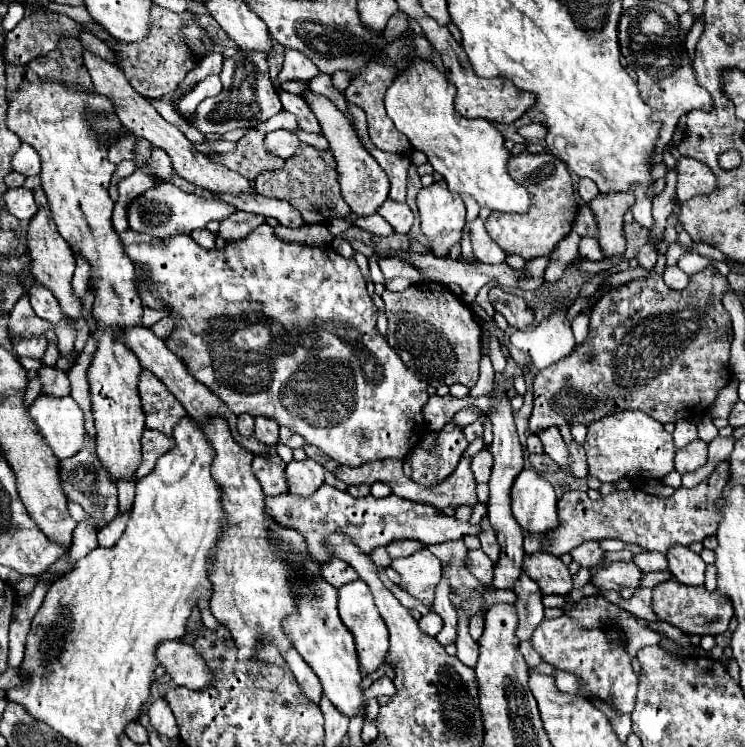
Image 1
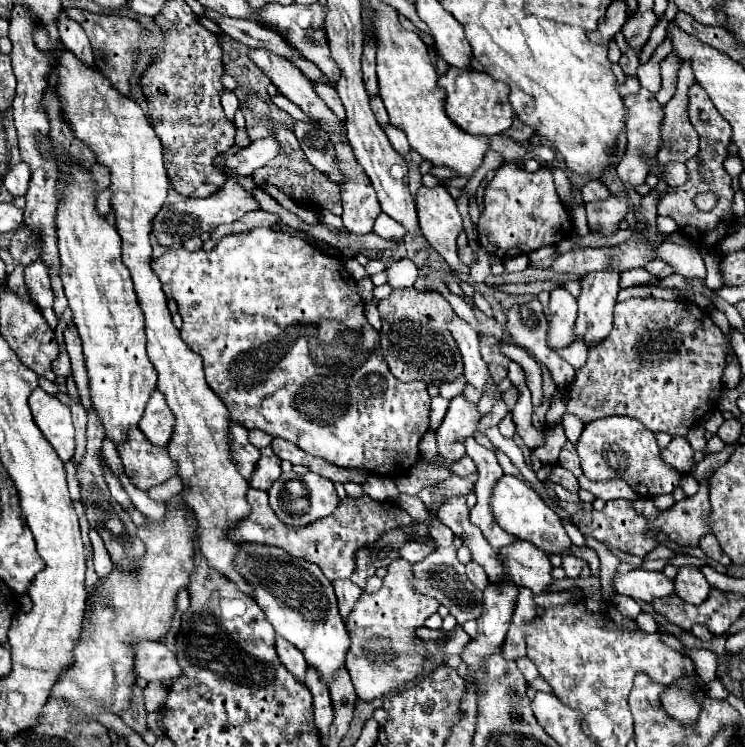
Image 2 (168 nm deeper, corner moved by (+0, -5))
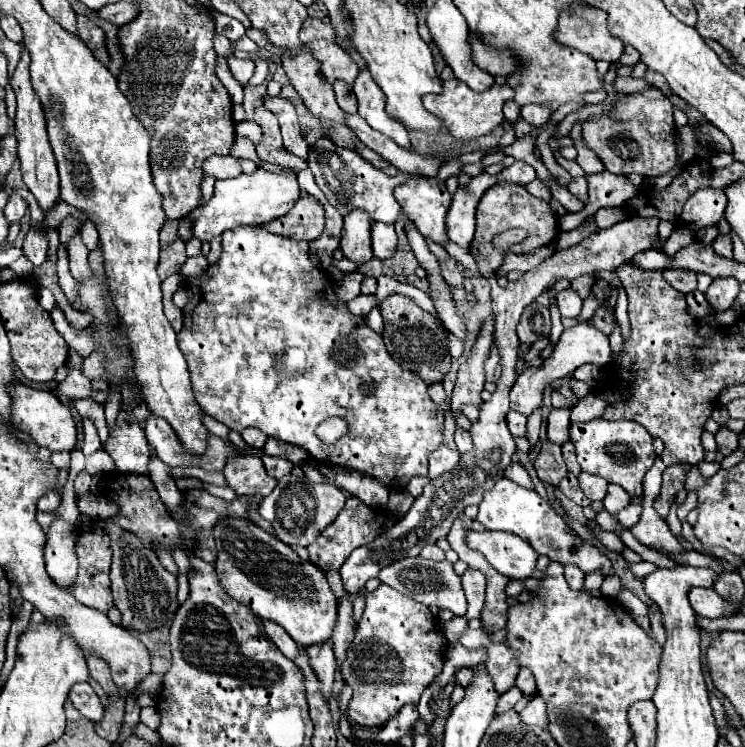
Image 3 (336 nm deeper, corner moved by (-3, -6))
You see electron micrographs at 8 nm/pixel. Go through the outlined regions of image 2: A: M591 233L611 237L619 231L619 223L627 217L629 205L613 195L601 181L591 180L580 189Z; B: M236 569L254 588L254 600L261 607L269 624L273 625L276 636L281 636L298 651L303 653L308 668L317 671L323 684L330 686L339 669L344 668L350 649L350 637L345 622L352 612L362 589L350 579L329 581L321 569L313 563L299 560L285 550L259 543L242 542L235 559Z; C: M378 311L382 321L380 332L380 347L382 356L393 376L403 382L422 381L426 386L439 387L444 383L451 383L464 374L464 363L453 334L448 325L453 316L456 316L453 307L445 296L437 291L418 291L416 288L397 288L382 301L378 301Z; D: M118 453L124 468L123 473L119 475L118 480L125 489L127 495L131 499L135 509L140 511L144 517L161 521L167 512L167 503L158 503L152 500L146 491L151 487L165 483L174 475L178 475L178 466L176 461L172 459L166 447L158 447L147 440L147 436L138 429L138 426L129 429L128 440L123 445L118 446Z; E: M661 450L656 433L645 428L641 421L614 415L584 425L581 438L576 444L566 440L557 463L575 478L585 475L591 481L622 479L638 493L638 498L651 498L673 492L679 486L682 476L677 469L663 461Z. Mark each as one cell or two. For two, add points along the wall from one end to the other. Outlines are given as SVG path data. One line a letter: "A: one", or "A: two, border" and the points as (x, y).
A: two, border (612, 194), (600, 200), (589, 200), (584, 203)
B: two, border (332, 582), (337, 599), (338, 613), (344, 622)
C: one
D: two, border (124, 471), (124, 474), (138, 488), (145, 491)
E: two, border (576, 444), (576, 453), (583, 474)

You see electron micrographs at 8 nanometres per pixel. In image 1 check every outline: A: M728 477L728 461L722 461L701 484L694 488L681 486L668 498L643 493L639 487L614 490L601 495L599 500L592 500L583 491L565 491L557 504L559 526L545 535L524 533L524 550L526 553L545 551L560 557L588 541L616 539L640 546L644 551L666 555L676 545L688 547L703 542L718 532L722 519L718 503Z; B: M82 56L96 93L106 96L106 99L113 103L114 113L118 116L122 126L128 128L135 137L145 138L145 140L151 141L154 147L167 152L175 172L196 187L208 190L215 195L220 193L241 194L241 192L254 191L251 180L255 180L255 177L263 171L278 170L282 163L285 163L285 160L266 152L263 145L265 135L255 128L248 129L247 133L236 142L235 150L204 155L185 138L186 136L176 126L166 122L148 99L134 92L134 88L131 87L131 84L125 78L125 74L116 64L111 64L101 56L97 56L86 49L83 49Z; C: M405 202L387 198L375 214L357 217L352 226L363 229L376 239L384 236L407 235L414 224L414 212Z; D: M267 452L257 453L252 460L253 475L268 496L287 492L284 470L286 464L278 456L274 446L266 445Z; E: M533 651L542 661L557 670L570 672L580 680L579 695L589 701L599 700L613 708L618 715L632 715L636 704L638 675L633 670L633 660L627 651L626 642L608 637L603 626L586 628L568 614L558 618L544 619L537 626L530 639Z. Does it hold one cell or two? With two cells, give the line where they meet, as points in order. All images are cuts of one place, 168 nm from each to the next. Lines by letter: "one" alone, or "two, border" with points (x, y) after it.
A: one
B: two, border (207, 157), (240, 173), (250, 181)
C: two, border (375, 212), (388, 223), (395, 234)
D: one
E: one

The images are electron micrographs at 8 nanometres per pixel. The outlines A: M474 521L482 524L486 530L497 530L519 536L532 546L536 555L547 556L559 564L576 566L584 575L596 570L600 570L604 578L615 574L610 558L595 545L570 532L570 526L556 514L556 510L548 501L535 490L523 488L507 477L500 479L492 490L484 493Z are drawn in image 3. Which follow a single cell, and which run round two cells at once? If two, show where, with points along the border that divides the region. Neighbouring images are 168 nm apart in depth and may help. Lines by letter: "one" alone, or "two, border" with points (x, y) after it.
A: one

